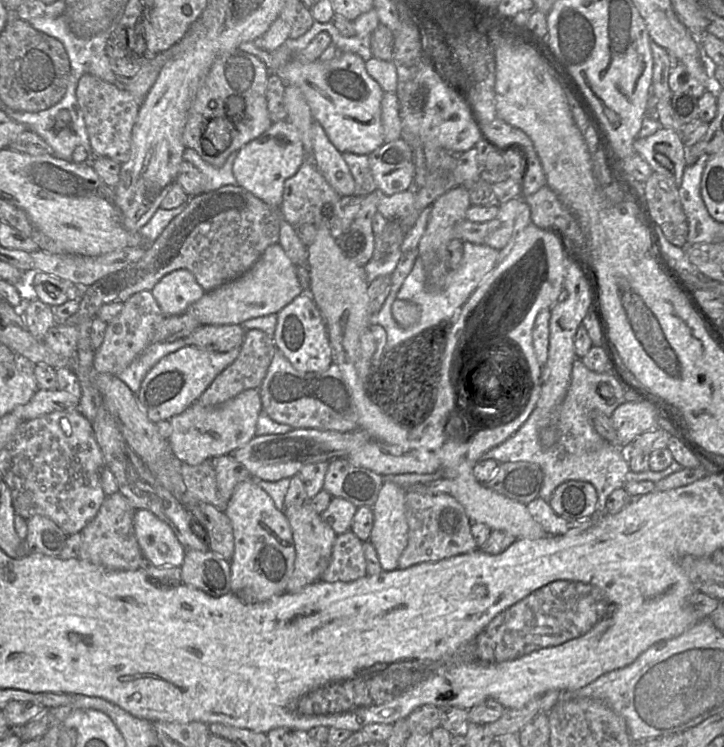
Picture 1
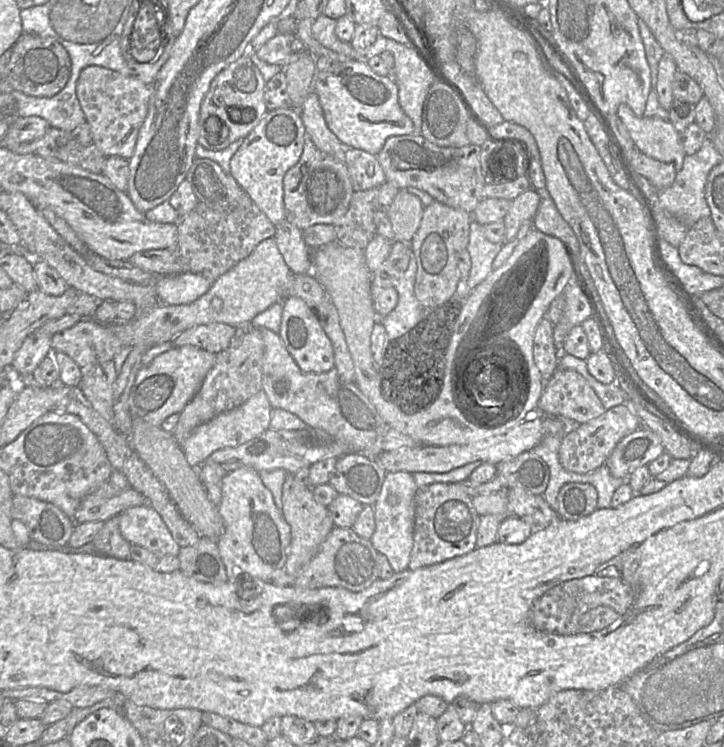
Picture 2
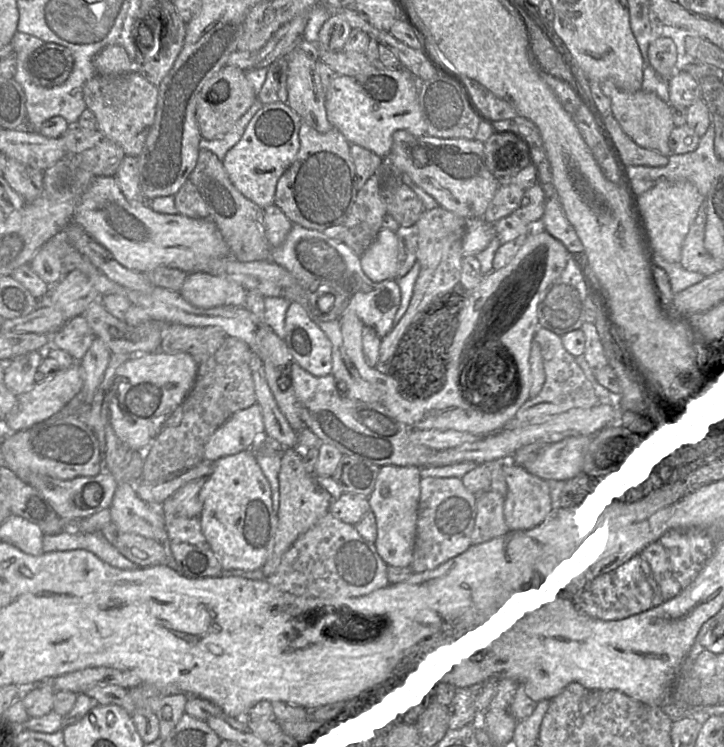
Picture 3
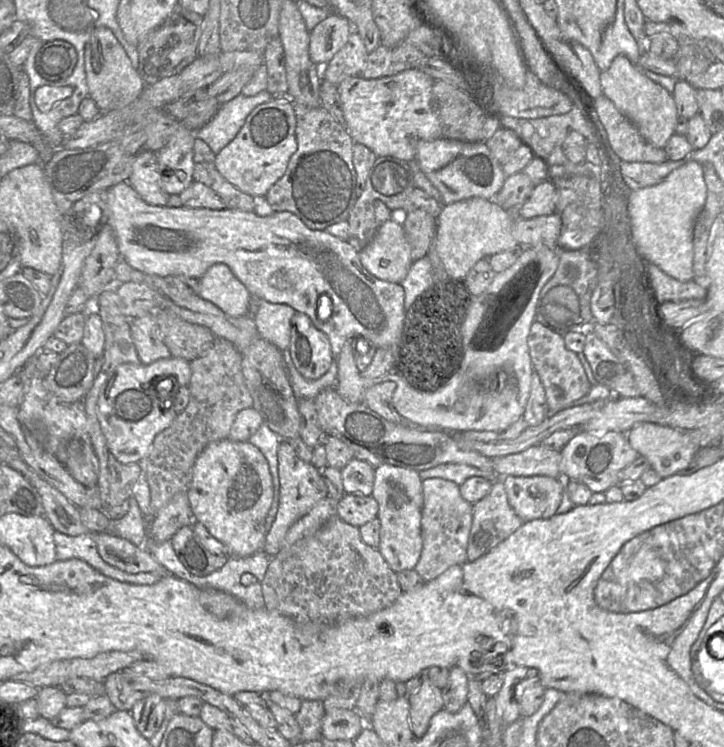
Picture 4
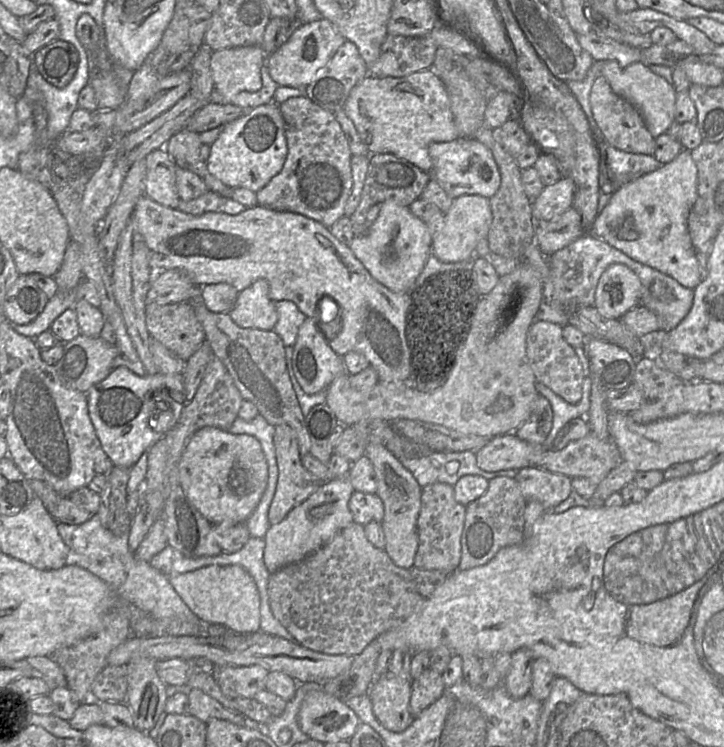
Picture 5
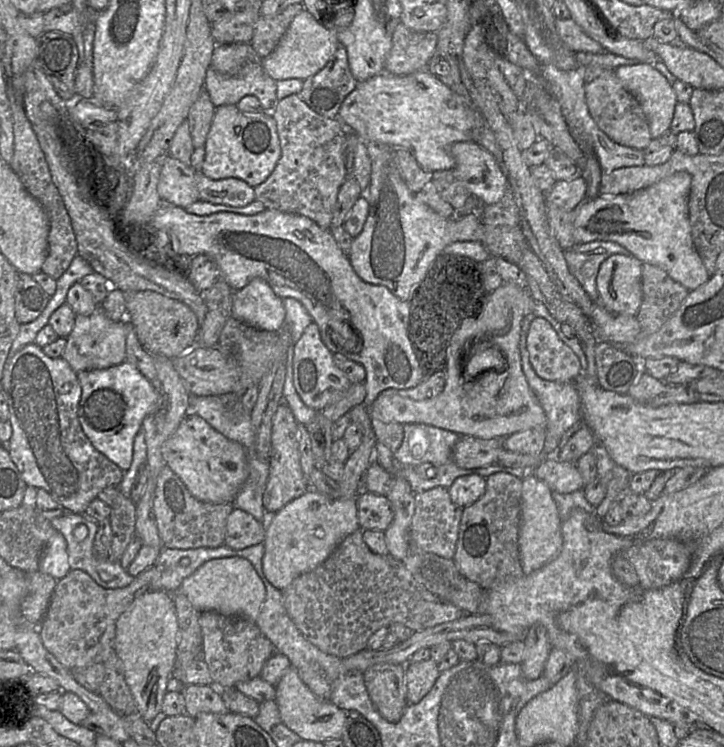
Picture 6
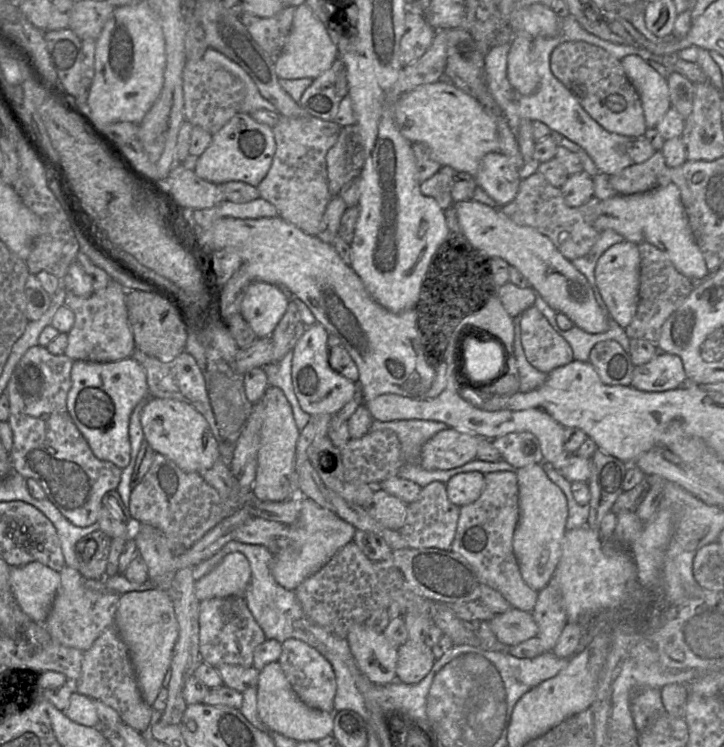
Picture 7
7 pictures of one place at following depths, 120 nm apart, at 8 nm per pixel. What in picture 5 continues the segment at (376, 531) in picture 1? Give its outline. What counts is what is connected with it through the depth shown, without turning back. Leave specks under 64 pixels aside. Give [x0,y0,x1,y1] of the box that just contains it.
[365,443,422,569]

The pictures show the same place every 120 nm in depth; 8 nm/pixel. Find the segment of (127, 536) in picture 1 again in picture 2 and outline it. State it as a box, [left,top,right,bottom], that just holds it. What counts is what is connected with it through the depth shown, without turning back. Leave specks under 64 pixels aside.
[92,515,130,560]

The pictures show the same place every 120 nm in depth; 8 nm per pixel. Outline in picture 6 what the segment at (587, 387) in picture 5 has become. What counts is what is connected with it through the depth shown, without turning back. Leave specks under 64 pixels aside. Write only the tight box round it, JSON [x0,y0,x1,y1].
[519,301,587,456]

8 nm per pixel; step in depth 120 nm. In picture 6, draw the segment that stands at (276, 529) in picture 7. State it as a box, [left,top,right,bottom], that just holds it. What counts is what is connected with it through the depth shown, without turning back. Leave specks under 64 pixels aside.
[224,506,267,550]

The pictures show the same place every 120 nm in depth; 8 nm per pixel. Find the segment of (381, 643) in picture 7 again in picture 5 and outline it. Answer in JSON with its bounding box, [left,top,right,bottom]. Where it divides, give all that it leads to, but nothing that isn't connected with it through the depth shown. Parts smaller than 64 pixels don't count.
[368,672,414,731]

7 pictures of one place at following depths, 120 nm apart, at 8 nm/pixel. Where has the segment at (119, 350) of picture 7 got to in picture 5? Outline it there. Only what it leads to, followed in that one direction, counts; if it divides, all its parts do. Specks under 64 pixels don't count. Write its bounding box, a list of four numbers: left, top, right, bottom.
[54,333,117,394]

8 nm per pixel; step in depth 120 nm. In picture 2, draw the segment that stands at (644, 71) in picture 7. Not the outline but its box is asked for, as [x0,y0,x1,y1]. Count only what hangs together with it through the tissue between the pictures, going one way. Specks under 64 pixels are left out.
[617,104,686,172]

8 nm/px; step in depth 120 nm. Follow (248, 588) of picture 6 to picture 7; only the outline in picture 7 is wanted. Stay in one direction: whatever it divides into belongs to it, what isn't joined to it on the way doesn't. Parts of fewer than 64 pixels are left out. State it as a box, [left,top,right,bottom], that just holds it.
[194,553,250,602]

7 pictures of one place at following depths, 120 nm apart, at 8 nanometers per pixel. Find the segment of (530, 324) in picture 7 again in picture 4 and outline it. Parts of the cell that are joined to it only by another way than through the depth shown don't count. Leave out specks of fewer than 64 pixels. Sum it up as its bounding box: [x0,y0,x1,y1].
[528,320,592,415]

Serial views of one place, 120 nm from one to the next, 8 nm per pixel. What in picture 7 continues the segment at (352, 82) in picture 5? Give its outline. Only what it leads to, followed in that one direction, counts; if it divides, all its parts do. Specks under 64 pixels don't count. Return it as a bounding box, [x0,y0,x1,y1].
[298,57,347,121]

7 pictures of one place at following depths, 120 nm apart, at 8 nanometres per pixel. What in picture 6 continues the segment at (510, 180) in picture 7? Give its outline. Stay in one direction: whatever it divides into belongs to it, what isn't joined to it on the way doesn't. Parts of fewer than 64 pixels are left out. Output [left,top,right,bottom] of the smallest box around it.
[450,141,508,205]

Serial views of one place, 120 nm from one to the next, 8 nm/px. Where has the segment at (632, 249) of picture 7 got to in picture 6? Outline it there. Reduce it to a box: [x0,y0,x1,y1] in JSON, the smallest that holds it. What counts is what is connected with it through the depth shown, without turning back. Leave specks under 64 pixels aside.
[596,254,642,316]

